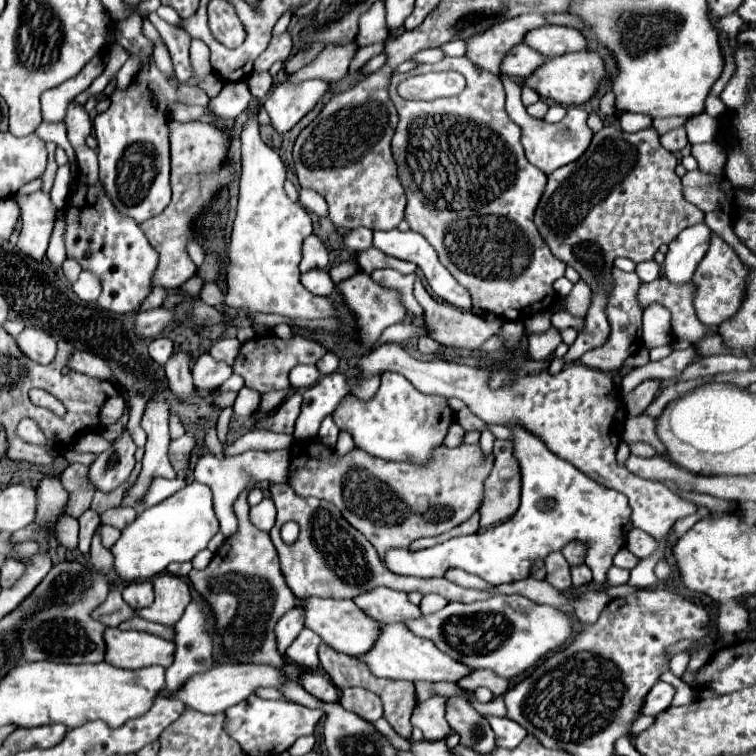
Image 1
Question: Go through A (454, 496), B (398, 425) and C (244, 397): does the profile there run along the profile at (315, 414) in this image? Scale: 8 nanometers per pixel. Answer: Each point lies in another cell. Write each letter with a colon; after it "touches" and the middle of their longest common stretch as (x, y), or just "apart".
A: touches (305, 439)
B: touches (339, 403)
C: apart

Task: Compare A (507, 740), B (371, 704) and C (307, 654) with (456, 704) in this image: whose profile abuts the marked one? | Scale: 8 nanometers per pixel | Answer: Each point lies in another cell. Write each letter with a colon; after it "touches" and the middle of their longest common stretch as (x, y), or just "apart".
A: touches (491, 730)
B: apart
C: apart

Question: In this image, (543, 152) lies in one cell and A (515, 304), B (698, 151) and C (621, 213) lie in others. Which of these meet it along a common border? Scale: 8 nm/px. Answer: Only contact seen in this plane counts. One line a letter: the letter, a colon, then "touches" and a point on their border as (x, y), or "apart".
A: touches (520, 130)
B: apart
C: touches (574, 160)

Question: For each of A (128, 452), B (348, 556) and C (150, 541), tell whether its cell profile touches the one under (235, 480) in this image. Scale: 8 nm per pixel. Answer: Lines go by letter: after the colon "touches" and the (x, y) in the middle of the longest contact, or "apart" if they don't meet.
A: apart
B: touches (278, 483)
C: touches (212, 499)

